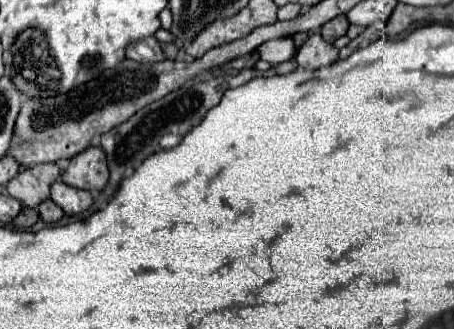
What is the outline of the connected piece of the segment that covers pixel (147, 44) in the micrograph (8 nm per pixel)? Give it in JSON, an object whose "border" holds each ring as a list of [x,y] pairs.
{"border":[[[153,36],[147,40],[139,40],[139,42],[131,44],[131,48],[127,48],[127,56],[135,62],[141,62],[141,64],[155,64],[155,62],[165,60],[161,44]]]}

